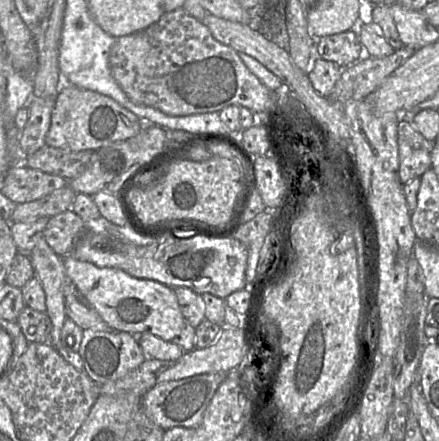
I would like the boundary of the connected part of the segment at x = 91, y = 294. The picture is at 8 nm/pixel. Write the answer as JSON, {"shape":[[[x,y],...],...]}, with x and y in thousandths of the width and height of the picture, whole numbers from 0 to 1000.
{"shape":[[[164,578],[141,585],[153,635],[255,746],[308,760],[339,753],[376,773],[392,773],[412,755],[424,726],[396,653],[351,635],[308,630],[273,610],[226,608]]]}

